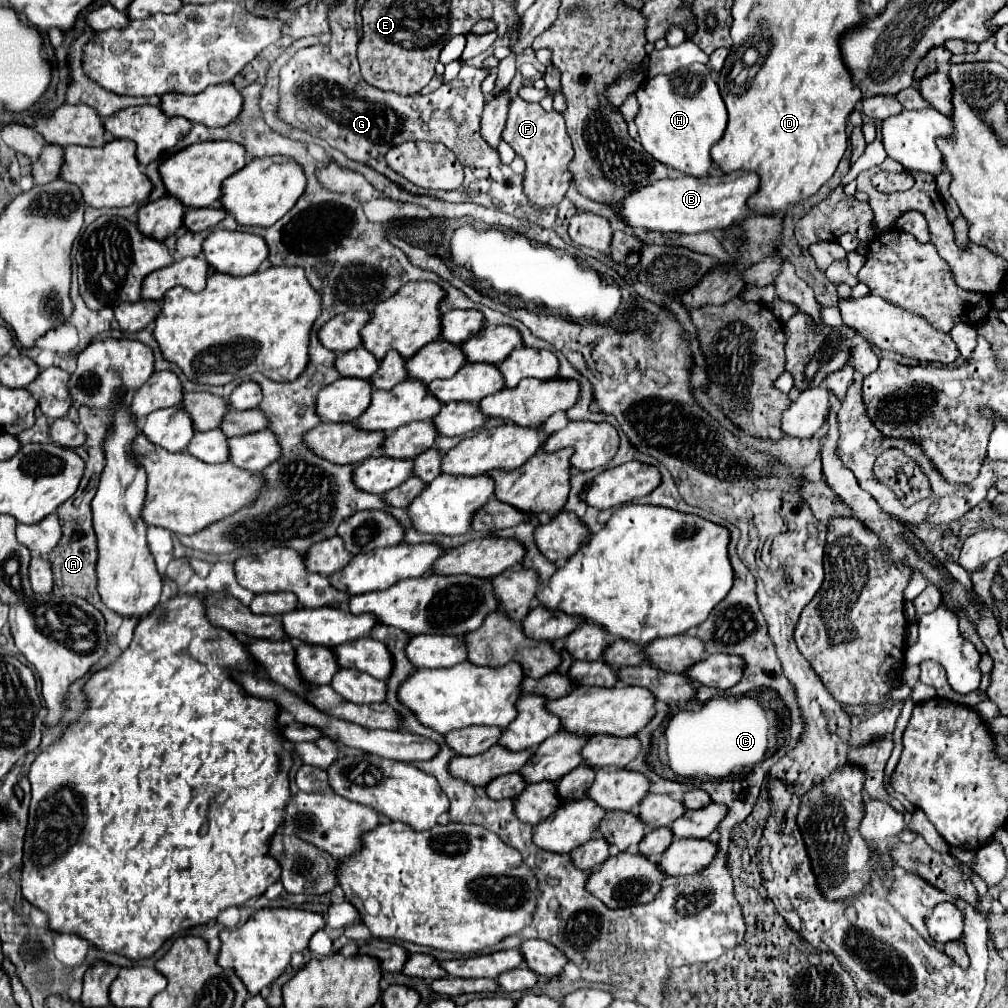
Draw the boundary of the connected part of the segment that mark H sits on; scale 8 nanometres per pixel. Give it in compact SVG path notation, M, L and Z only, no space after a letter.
M695 63L691 69L679 69L671 75L657 75L635 91L639 113L635 125L643 149L663 165L685 175L705 177L711 167L709 149L721 139L727 125L727 109L717 83L709 77L709 67Z

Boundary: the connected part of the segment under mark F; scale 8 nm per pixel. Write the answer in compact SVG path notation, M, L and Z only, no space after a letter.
M513 97L509 103L509 117L503 139L515 149L517 157L525 161L523 189L531 203L535 203L537 207L557 205L557 201L561 201L569 189L569 161L573 159L573 145L567 135L563 115L555 111L547 113L539 103L527 103L521 97Z

